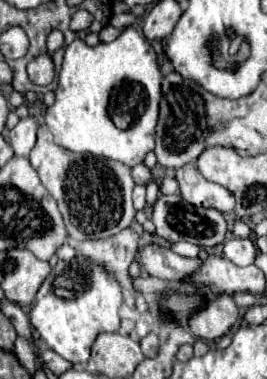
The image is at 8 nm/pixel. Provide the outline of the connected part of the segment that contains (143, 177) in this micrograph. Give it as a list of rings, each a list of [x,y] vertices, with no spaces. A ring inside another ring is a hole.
[[[136,164],[136,166],[132,168],[132,178],[134,178],[136,184],[146,186],[146,184],[152,180],[152,174],[150,174],[150,170],[148,170],[144,164]]]

